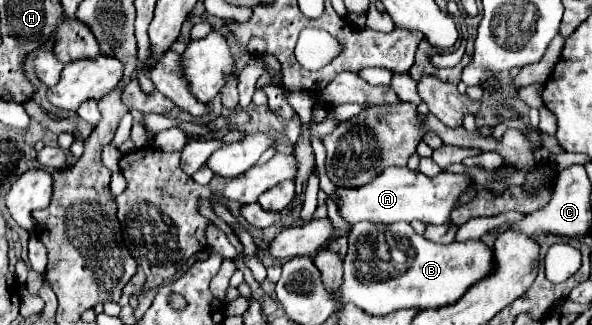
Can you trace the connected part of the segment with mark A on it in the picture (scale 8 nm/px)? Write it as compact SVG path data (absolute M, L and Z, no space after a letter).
M318 136L312 138L312 148L316 166L318 167L318 176L320 176L320 188L326 194L334 194L340 200L340 216L354 224L360 220L368 220L368 222L376 222L376 224L394 224L394 222L412 222L412 220L420 220L424 224L442 224L448 220L450 212L458 206L460 196L466 190L476 188L474 176L472 172L462 172L462 174L450 174L450 172L440 172L434 178L424 176L418 170L408 170L408 168L386 168L386 172L382 172L380 176L376 176L370 184L362 186L362 188L338 188L328 178L325 169L326 152L324 152L324 144L320 144L322 140Z

